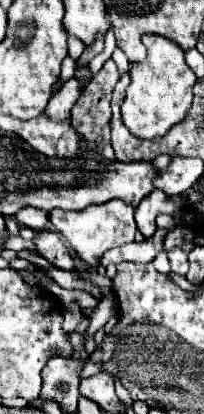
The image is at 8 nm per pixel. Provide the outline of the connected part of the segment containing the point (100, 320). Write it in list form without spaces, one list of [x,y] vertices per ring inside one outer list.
[[[111,292],[106,297],[99,301],[99,304],[90,318],[86,335],[84,337],[92,337],[94,334],[102,328],[117,311],[116,299]]]

